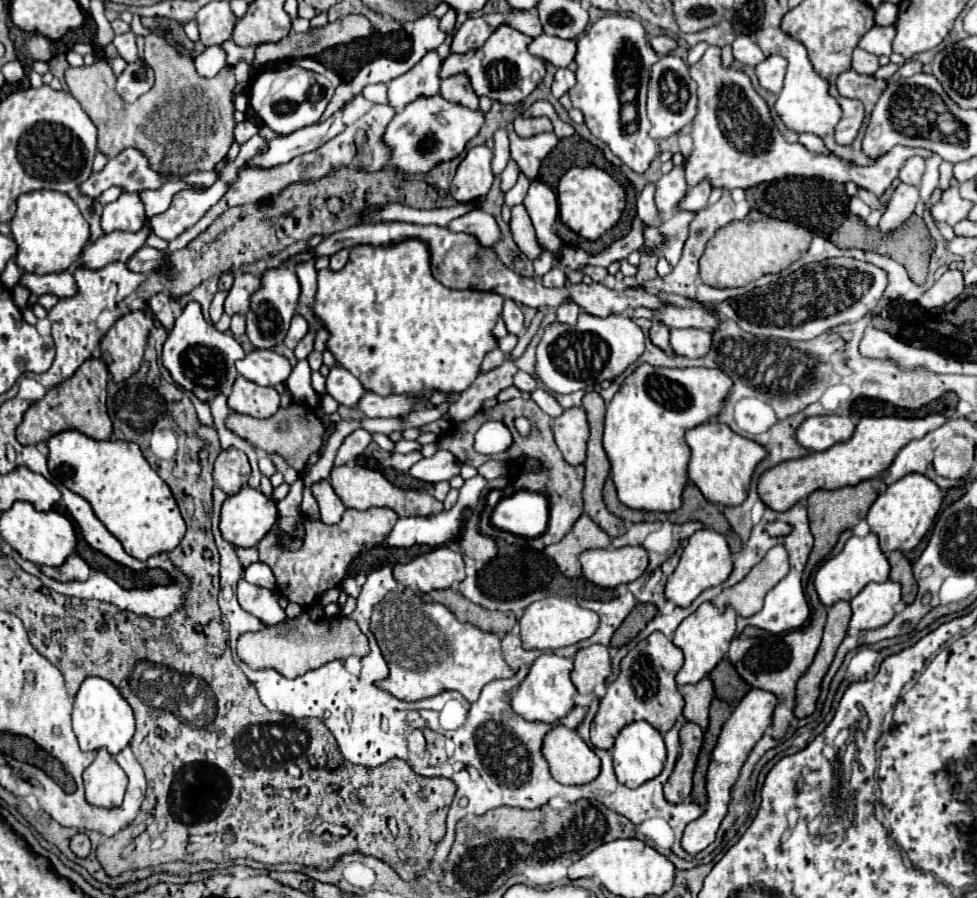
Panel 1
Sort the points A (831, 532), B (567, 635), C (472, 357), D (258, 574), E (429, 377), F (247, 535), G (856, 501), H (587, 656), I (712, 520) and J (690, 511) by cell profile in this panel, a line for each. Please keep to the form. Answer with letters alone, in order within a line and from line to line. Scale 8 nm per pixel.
A G
B
C E
D
F
H
I J

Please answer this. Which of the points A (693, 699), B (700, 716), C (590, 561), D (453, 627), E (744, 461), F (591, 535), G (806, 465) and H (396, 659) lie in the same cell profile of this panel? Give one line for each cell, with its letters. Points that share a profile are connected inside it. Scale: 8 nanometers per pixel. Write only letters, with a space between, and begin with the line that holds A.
A B
C
D H
E
F
G

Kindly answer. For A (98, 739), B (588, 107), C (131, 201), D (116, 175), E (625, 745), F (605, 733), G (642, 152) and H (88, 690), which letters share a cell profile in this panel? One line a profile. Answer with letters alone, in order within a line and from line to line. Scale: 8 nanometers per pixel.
A H
B G
C
D
E
F

